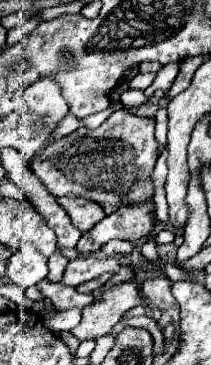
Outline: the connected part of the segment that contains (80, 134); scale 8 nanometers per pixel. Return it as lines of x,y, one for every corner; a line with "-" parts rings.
122,109
110,115
98,129
80,127
42,149
30,163
30,171
54,197
84,197
100,203
106,215
122,205
152,199
152,167
158,159
154,119
144,119

